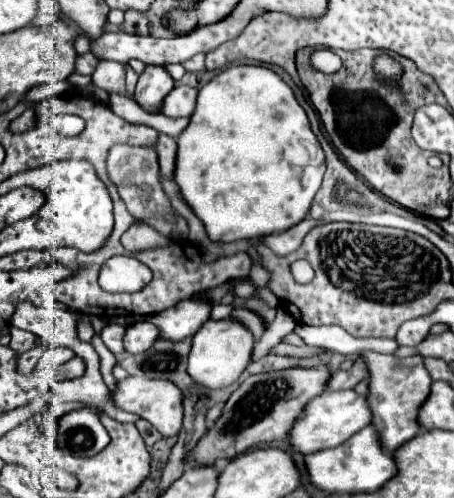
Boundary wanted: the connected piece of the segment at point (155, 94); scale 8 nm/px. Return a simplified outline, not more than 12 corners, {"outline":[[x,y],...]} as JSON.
{"outline":[[148,64],[138,76],[136,102],[148,112],[174,88],[164,66]]}

